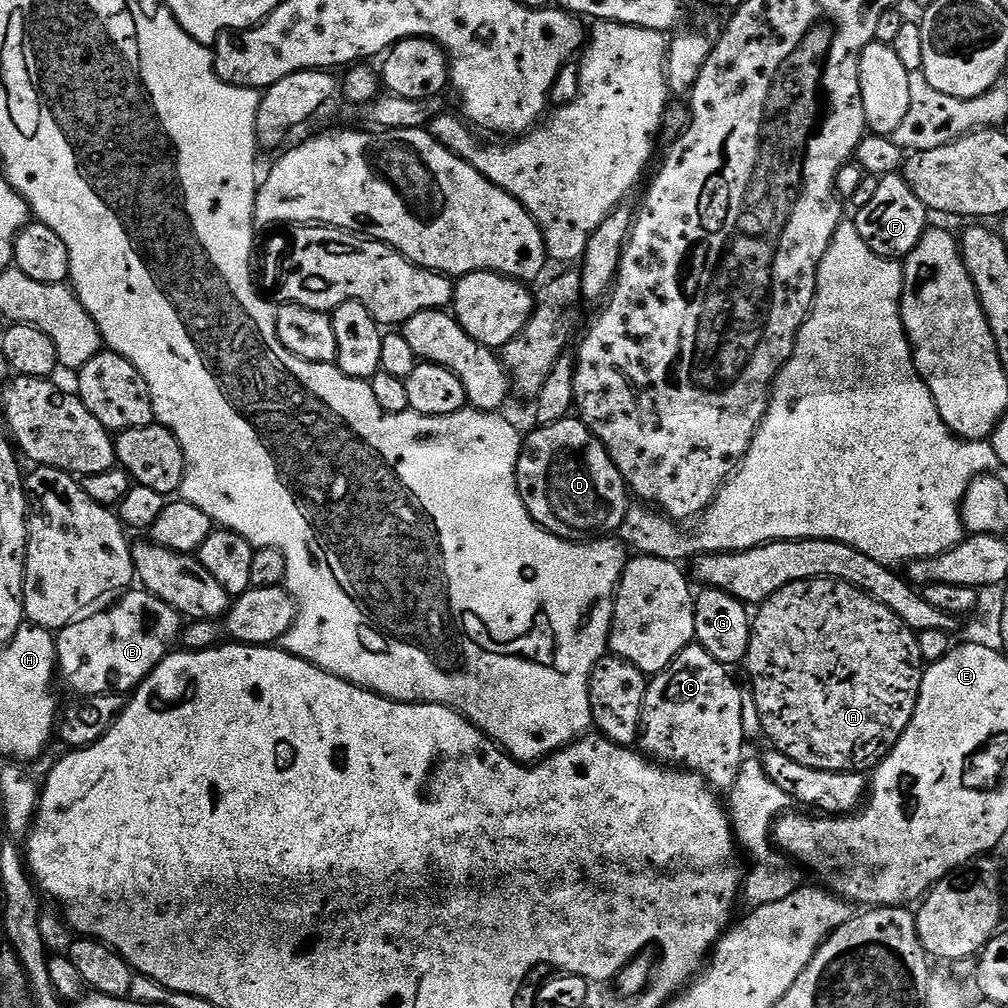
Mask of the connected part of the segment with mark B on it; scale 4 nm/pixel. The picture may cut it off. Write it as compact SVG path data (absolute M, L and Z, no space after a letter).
M128 590L117 600L120 601L113 608L108 608L105 612L93 611L91 614L81 615L55 633L59 679L62 684L64 680L66 687L73 688L77 697L93 696L109 690L121 694L131 693L163 662L175 645L172 643L181 639L182 617L173 608L166 606L162 598L154 598L143 590Z

